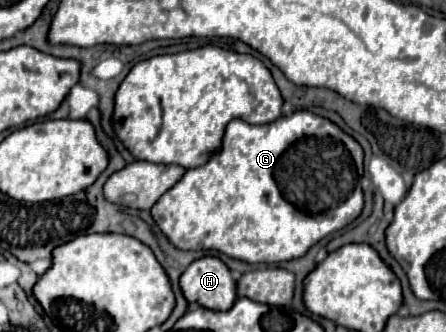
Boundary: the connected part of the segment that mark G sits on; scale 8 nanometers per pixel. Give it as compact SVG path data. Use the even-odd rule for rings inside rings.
M296 111L288 117L278 117L272 123L266 125L248 125L242 119L232 119L224 131L222 137L222 145L218 151L214 151L210 155L210 159L196 167L196 169L188 169L182 179L170 187L170 191L166 191L166 195L162 195L162 199L158 199L158 203L154 203L154 207L150 209L152 219L156 221L156 225L160 227L160 231L168 237L168 241L182 251L220 251L232 259L240 259L246 263L280 263L280 261L288 261L288 259L296 259L302 257L314 243L318 243L322 237L346 227L348 223L352 223L364 205L364 195L362 195L362 187L360 187L360 177L364 171L362 165L364 153L360 149L360 145L346 133L342 133L332 121L318 117L310 111Z

